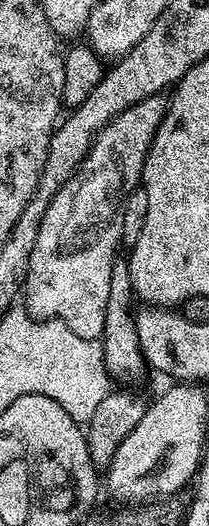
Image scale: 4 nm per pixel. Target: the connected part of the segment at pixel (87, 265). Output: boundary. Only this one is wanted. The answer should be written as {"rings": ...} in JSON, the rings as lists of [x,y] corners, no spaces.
{"rings":[[[154,96],[120,112],[96,134],[77,176],[53,196],[25,279],[25,309],[31,317],[58,318],[77,336],[102,339],[113,264],[123,241],[123,205],[129,192],[140,185],[147,154],[167,115],[167,103],[166,97]]]}

